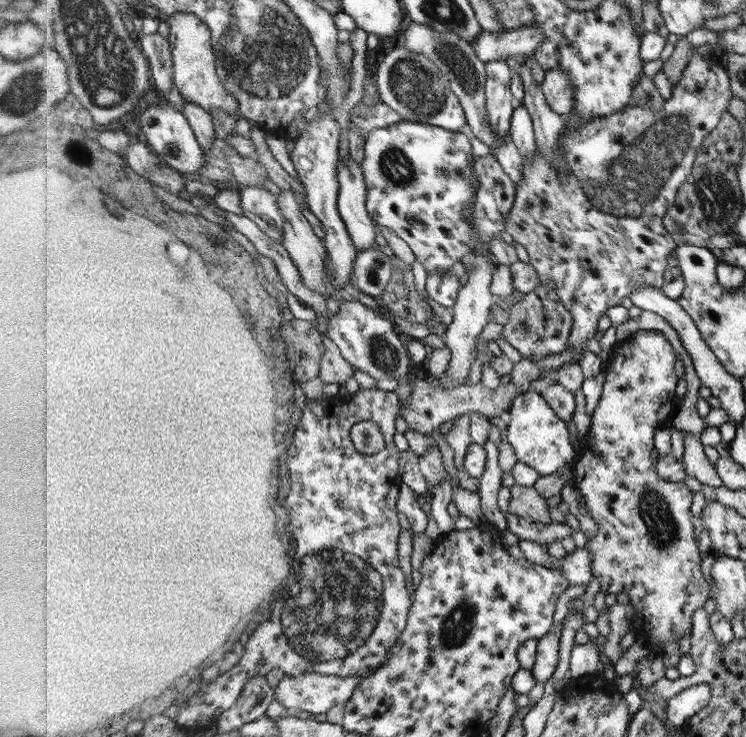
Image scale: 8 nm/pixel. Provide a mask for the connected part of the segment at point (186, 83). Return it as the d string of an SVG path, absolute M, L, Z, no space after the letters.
M176 13L167 20L171 26L169 41L175 58L175 79L179 92L185 100L200 104L208 112L227 111L231 116L240 116L240 102L234 98L219 75L217 54L213 47L213 30L198 15Z

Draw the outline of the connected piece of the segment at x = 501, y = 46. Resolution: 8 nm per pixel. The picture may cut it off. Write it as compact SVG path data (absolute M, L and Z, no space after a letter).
M534 24L505 32L483 30L473 40L472 48L482 62L504 61L508 55L531 57L544 39L543 30Z

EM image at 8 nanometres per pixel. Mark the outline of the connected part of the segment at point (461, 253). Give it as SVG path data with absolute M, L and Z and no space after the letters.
M402 120L386 128L370 130L365 140L364 152L365 155L361 168L365 185L368 187L368 207L371 217L374 219L374 222L378 222L379 225L384 225L386 228L390 228L392 232L396 232L396 236L402 238L410 246L415 254L415 260L419 260L423 264L428 275L448 271L451 266L472 255L471 226L466 222L466 210L469 210L469 206L473 202L473 186L470 186L472 152L470 152L470 142L464 136L464 131L444 130L439 126Z

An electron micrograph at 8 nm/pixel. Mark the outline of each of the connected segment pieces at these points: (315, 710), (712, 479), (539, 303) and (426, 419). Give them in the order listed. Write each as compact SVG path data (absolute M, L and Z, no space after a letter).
M316 673L302 674L287 677L277 686L276 700L283 704L286 709L291 712L304 710L312 715L324 714L328 712L332 706L338 706L338 703L346 703L353 696L354 689L357 688L359 682L365 677L362 676L346 676L346 678L334 675L325 675Z
M685 433L683 463L685 471L698 480L699 484L705 484L712 488L723 486L720 475L714 466L708 461L704 454L703 445L700 443L699 436L693 433Z
M551 282L536 285L532 292L511 304L508 313L510 317L508 323L503 326L501 337L516 348L523 359L541 361L550 354L558 354L568 348L568 338L574 321Z
M430 377L426 379L416 379L411 392L411 398L403 403L403 414L400 416L405 418L407 428L412 428L414 432L420 434L431 434L439 428L439 425L450 420L454 415L461 414L463 411L468 413L478 413L491 419L494 416L503 416L505 410L513 404L524 390L518 388L512 382L508 384L500 383L495 390L488 389L482 383L461 385L444 389L443 386L435 384Z

